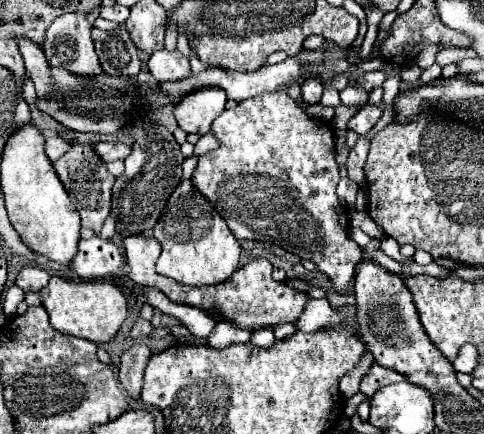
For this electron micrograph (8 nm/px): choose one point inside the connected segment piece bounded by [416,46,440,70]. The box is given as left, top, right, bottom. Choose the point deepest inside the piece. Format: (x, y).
(426, 58)

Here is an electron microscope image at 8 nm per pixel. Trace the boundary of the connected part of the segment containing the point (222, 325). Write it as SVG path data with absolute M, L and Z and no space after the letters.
M222 320L222 322L218 322L218 324L214 326L212 334L208 336L208 344L214 346L214 348L226 348L226 346L238 344L238 342L246 344L246 342L250 342L250 336L252 336L252 334L244 332L242 328L236 328L236 326L228 324L226 320Z

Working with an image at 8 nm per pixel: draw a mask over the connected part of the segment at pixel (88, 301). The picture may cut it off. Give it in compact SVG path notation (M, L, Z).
M52 276L40 296L50 316L52 328L78 338L86 338L94 344L110 342L128 314L126 294L112 282L72 282L60 276Z

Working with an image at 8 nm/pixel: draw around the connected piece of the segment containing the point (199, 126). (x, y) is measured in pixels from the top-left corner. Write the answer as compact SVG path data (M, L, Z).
M204 88L204 92L192 92L192 96L184 96L180 104L174 106L174 118L178 126L186 132L206 134L214 118L224 112L226 96L220 88Z

